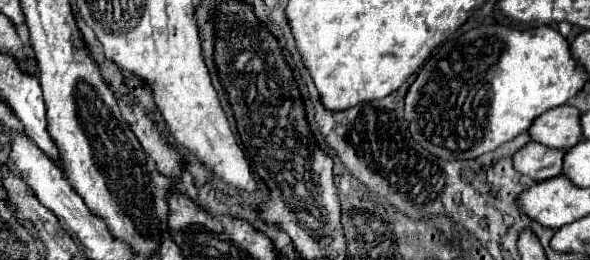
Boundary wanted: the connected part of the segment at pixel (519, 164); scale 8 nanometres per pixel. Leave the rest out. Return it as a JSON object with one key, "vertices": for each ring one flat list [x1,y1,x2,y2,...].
{"vertices":[[529,142,513,154,513,168,533,180,549,180,559,174,563,150,545,148,539,142]]}

